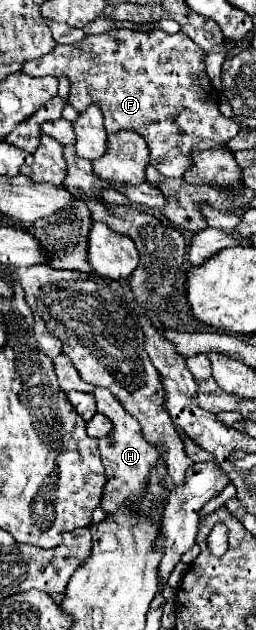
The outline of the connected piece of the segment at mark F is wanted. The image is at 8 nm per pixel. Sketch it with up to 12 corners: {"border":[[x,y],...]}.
{"border":[[113,28],[23,64],[65,76],[77,112],[133,130],[181,178],[225,146],[205,52],[183,32]]}

